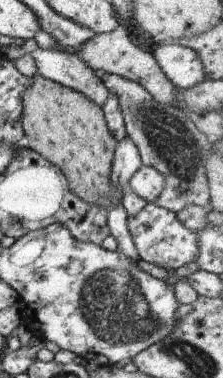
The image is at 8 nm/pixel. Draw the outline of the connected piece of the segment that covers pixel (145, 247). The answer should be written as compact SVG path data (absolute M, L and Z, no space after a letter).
M148 203L141 211L127 217L127 229L135 244L140 259L148 261L151 265L175 272L179 267L195 261L197 257L197 234L179 223L177 214L157 203Z

